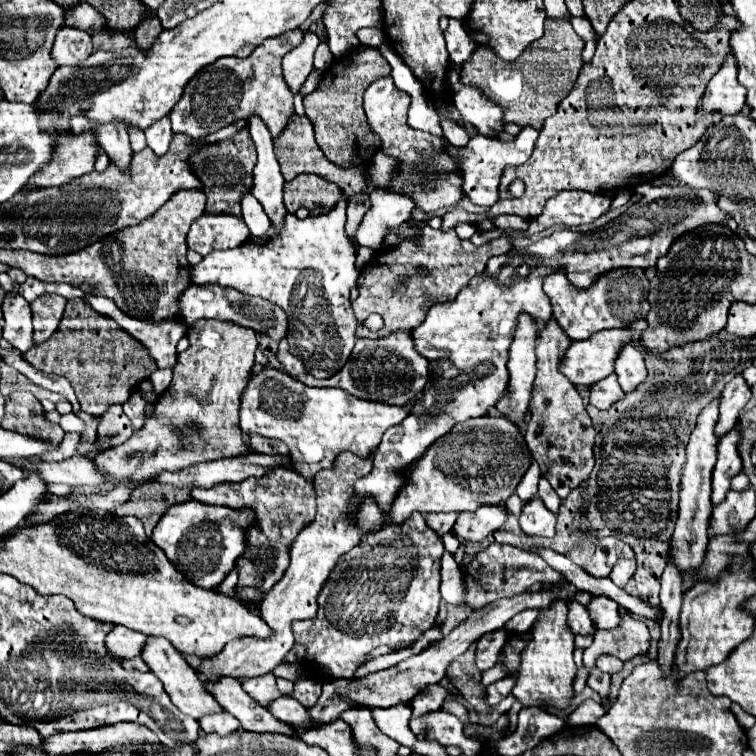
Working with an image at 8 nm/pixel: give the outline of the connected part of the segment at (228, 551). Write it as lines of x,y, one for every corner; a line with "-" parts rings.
190,500
186,504
168,508
166,516
162,516
154,528
152,540
158,548
164,550
166,558
178,568
178,572
182,572
192,584
212,590
234,568
234,560
242,556
242,548
246,546
246,524
250,524
250,512
232,510
226,506
198,504
196,500

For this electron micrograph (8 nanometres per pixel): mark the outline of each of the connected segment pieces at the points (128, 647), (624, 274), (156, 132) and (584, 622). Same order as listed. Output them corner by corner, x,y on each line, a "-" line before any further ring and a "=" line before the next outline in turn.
114,626
114,630
110,632
106,640
108,652
118,658
140,656
144,644
146,644
146,634
130,630
130,628
122,628
122,626
=
620,268
618,272
608,272
606,276
600,276
590,290
582,290
582,292
576,292
576,288
568,284
566,274
560,270
556,274
546,276
544,288
546,294
550,296
556,322
572,342
586,340
588,336
604,328
624,328
626,324
634,324
636,320
644,318
650,310
650,304
646,300
649,280
645,271
639,268
=
162,118
158,120
158,124
154,124
154,128
146,130
146,140
148,146
154,150
156,156
164,156
168,152
168,146
172,142
172,130
170,130
170,118
=
576,600
570,602
570,610
568,610
568,628
572,630
572,634
584,634
584,636
596,632
596,626
594,626
594,622
592,622
590,616
588,616
586,606
578,604

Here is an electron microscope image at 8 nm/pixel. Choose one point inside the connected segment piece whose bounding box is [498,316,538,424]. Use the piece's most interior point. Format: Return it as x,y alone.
522,364

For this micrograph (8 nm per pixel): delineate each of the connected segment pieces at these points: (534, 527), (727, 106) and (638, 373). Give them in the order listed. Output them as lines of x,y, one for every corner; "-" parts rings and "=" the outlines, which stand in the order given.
532,498
524,504
522,516
520,516
520,528
528,536
554,536
556,528
556,516
542,504
542,500
=
734,54
726,58
726,64
720,68
718,74
708,82
708,88
704,96
700,98
700,108
704,112
718,112
722,116
726,114
738,114
742,106
746,104
746,88
736,78
736,64
=
632,344
622,348
622,352
620,352
620,356
616,360
616,376
618,376
620,388
624,392
636,390
636,386
646,380
644,358

